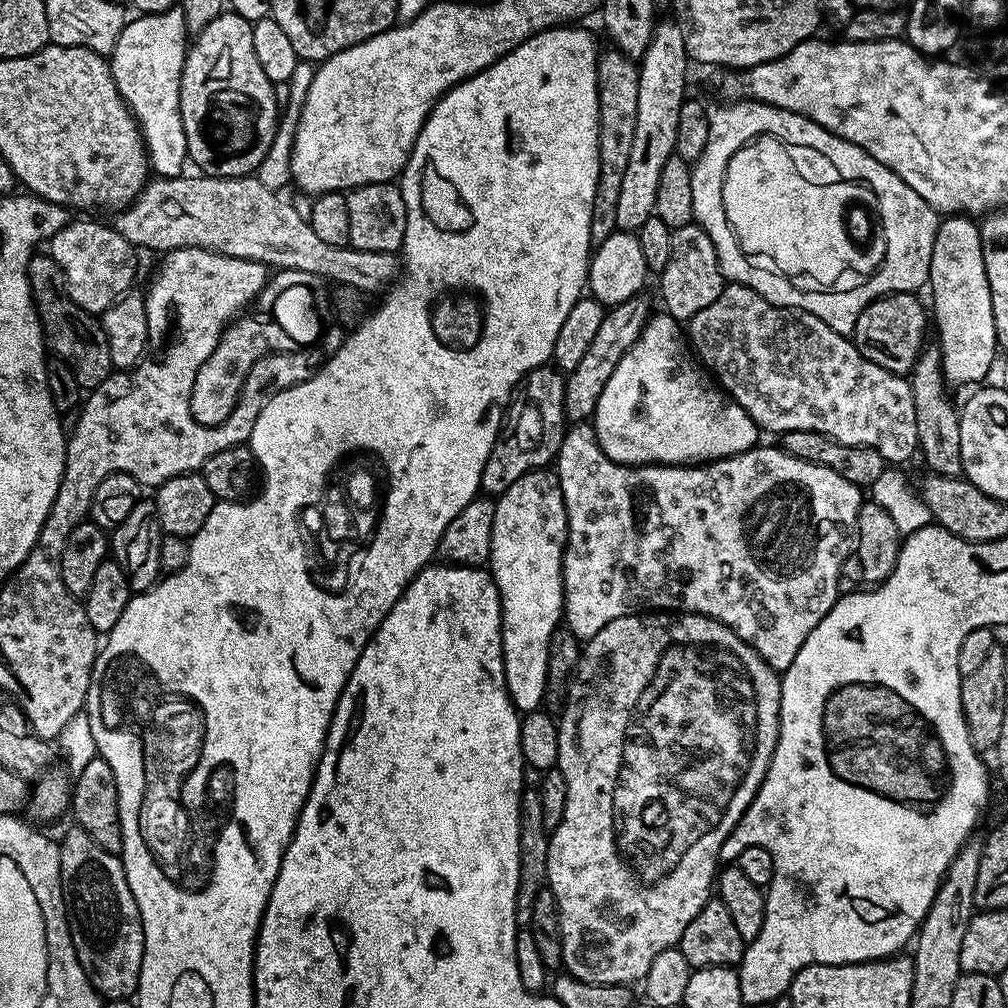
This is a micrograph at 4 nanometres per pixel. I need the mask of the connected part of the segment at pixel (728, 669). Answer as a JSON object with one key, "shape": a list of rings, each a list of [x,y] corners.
{"shape":[[[637,614],[635,616],[623,616],[614,622],[610,622],[602,630],[598,630],[598,634],[583,645],[579,664],[571,677],[567,687],[567,697],[558,716],[558,758],[556,763],[560,773],[566,778],[566,810],[562,814],[562,822],[558,822],[558,826],[548,838],[548,878],[546,886],[554,894],[556,905],[560,911],[560,937],[562,938],[562,958],[564,959],[562,968],[567,975],[591,984],[623,984],[628,986],[633,983],[631,980],[636,980],[636,982],[643,981],[647,971],[650,970],[651,963],[654,962],[654,958],[657,958],[658,954],[679,945],[686,926],[690,926],[690,922],[694,922],[694,918],[698,918],[702,906],[706,906],[713,895],[714,881],[718,876],[718,857],[722,842],[726,842],[726,838],[732,833],[740,817],[752,805],[752,799],[755,798],[756,792],[760,789],[766,770],[770,766],[770,758],[774,754],[774,746],[778,742],[779,733],[780,676],[745,640],[738,638],[738,634],[734,634],[734,630],[730,630],[722,622],[712,620],[708,616],[694,616],[691,614]]]}

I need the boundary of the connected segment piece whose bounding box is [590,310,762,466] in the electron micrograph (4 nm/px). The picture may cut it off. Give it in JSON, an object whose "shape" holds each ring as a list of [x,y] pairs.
{"shape":[[[660,310],[648,317],[640,336],[626,350],[622,362],[614,366],[610,382],[598,398],[596,413],[590,421],[596,432],[598,446],[619,464],[682,464],[691,466],[709,460],[724,460],[727,456],[737,456],[748,452],[761,443],[762,429],[742,406],[735,403],[731,396],[717,381],[694,359],[689,337],[681,321],[675,320],[667,312]]]}

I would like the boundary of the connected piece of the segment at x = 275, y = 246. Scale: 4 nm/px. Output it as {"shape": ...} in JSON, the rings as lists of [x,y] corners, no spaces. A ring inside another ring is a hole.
{"shape":[[[188,175],[149,179],[136,199],[115,213],[116,232],[122,234],[122,238],[126,238],[126,242],[137,249],[153,248],[159,254],[167,254],[176,248],[209,248],[212,252],[222,252],[225,256],[256,260],[259,264],[269,265],[276,270],[302,270],[306,274],[319,276],[325,282],[358,286],[358,290],[365,294],[383,293],[401,271],[402,264],[395,252],[358,250],[351,246],[330,246],[330,242],[322,242],[322,238],[318,238],[318,234],[314,234],[308,224],[305,213],[299,212],[294,205],[287,204],[274,189],[267,188],[259,180],[259,175]]]}

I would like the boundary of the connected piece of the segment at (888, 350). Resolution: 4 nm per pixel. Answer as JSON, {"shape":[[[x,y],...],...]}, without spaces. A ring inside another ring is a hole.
{"shape":[[[891,292],[889,296],[879,296],[858,314],[850,339],[862,358],[894,375],[907,377],[911,373],[920,351],[926,347],[924,335],[930,332],[930,312],[920,298],[914,292]]]}

